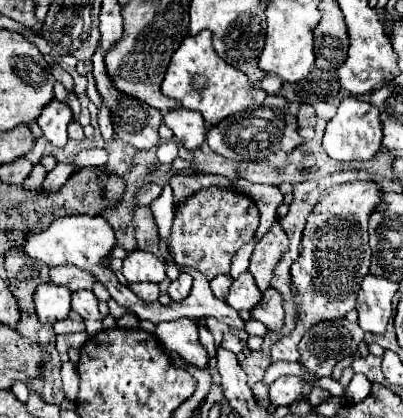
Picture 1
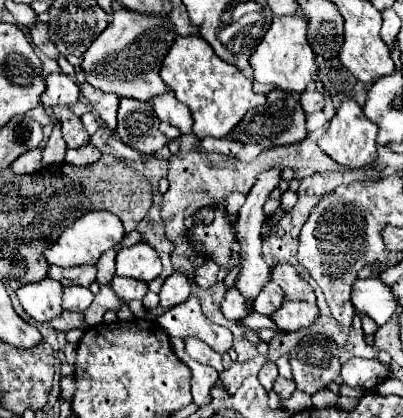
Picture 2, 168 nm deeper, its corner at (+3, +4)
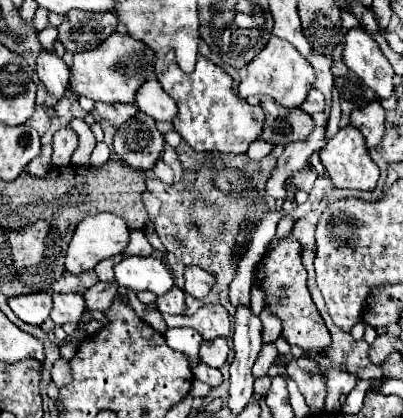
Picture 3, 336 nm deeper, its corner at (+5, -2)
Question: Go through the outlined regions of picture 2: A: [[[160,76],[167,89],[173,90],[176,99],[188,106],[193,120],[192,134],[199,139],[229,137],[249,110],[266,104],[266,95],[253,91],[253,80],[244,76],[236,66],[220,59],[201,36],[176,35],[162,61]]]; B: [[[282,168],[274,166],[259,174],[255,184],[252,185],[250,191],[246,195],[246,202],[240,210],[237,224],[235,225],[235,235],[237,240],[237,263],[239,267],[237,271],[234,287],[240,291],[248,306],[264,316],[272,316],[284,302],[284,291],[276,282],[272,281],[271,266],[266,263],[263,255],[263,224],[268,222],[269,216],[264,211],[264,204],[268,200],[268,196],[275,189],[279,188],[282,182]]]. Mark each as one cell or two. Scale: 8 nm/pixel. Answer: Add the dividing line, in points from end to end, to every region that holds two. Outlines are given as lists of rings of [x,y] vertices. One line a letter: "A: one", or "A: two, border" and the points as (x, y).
A: one
B: two, border (270, 280), (260, 289), (251, 308)

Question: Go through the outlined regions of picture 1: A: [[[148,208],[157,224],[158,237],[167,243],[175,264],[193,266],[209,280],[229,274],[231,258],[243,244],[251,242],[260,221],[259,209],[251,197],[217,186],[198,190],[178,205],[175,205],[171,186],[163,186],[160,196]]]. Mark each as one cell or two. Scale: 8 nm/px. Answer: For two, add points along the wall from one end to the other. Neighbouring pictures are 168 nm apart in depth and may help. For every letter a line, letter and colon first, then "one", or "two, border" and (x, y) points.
A: two, border (176, 205), (173, 210), (167, 243)

